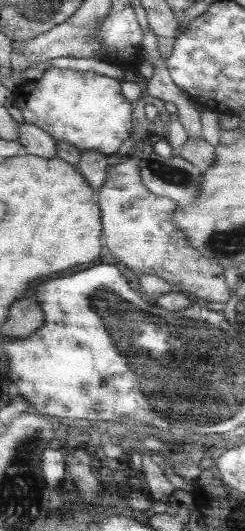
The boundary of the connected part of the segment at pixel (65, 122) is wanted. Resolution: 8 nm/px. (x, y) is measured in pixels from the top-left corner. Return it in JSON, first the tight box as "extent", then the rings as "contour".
{"extent":[16,66,133,156],"contour":[[[50,66],[40,79],[23,79],[17,88],[16,96],[19,100],[18,108],[26,123],[49,132],[55,140],[67,140],[67,144],[73,144],[82,152],[95,150],[110,156],[114,155],[132,134],[133,106],[122,93],[123,85],[124,82],[120,80],[96,72],[63,70]]]}

